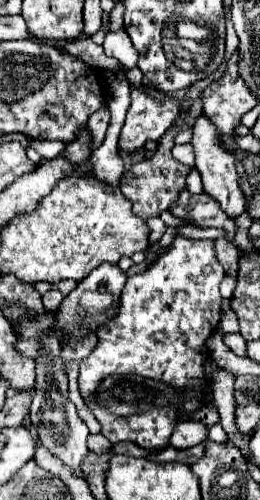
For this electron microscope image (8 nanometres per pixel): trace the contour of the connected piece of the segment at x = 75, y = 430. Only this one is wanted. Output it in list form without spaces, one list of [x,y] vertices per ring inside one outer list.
[[[42,315],[40,319],[30,319],[30,321],[22,323],[16,331],[18,337],[24,337],[24,339],[34,337],[44,347],[48,347],[46,353],[42,353],[40,357],[34,359],[36,361],[36,395],[34,395],[32,409],[30,409],[30,421],[34,423],[34,427],[38,427],[38,439],[42,439],[44,447],[52,455],[58,455],[58,459],[62,459],[62,463],[66,463],[66,467],[70,467],[70,471],[74,471],[74,475],[78,475],[80,479],[84,479],[88,483],[86,473],[82,471],[82,463],[84,463],[84,457],[90,453],[90,449],[86,447],[86,439],[88,439],[90,431],[84,425],[84,421],[78,417],[76,405],[68,399],[68,377],[62,367],[60,343],[52,329],[52,321],[54,321],[54,315]]]

